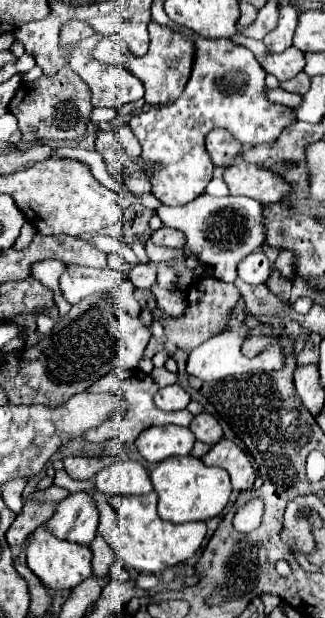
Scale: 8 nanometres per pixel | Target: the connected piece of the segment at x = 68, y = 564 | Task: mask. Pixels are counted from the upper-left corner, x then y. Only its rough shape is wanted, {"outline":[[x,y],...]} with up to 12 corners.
{"outline":[[30,534],[26,562],[50,588],[92,576],[92,550],[54,538]]}

